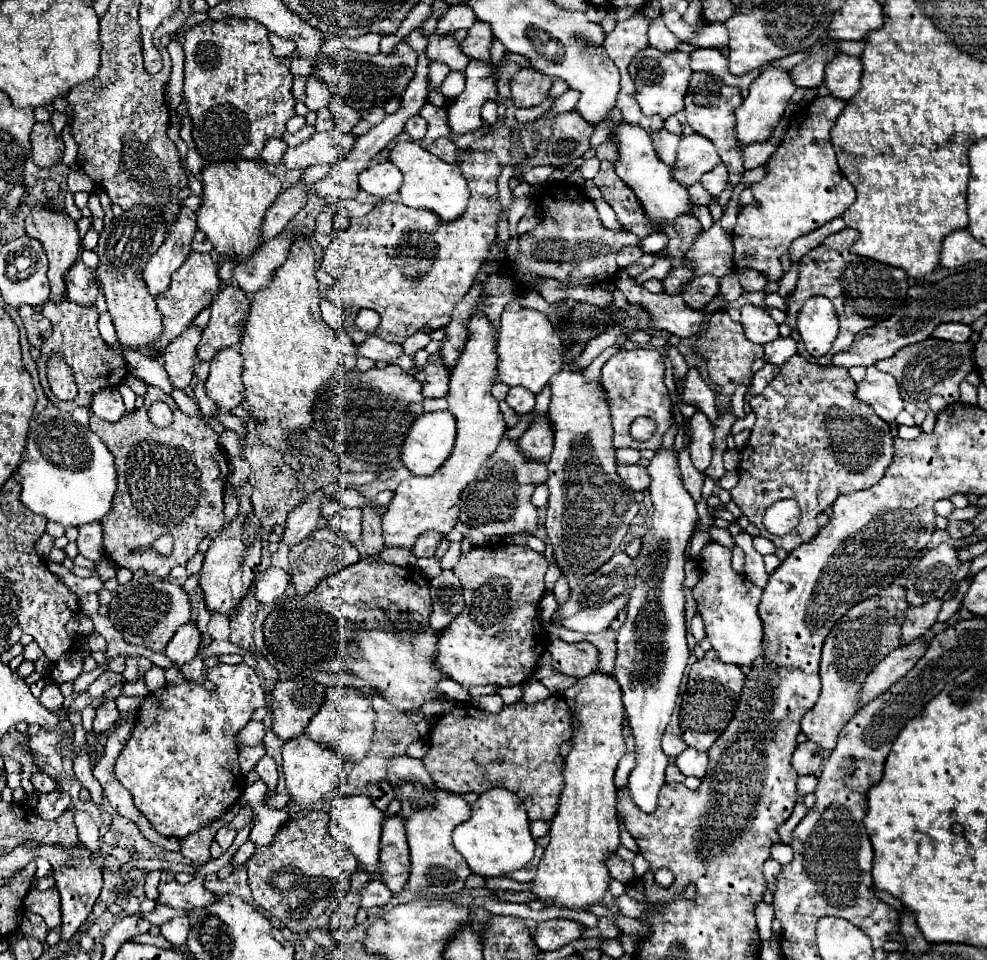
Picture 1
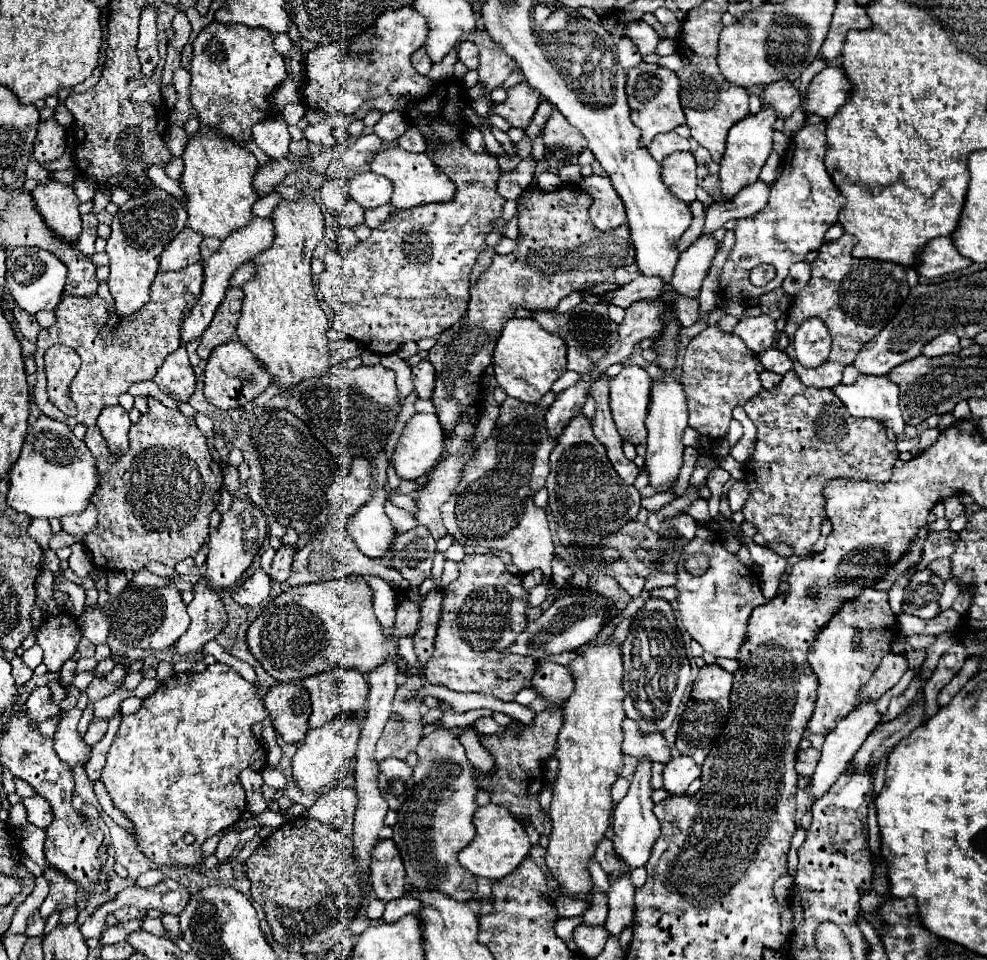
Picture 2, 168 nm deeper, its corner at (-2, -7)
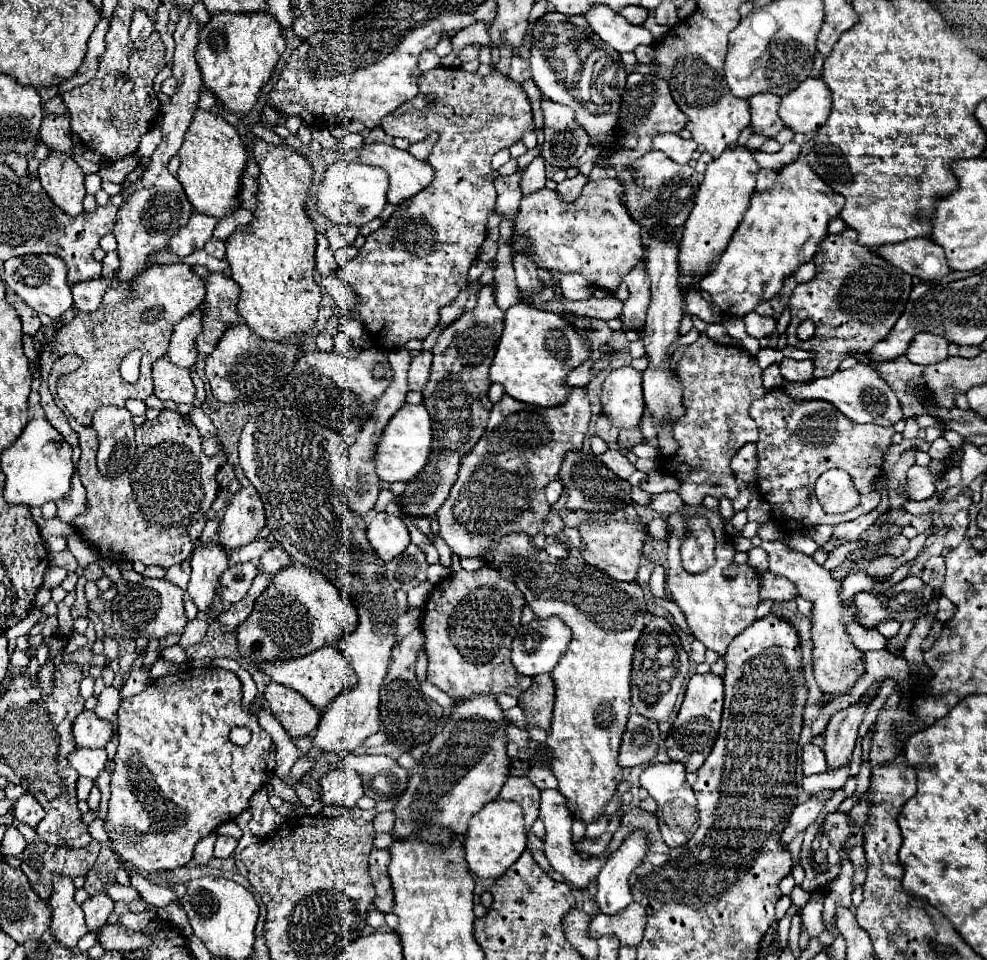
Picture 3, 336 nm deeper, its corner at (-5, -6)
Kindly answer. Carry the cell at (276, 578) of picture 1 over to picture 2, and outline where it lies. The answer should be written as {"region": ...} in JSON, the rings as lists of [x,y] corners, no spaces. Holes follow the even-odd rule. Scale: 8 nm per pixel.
{"region":[[[256,569],[246,581],[242,581],[234,593],[232,599],[242,607],[256,607],[270,595],[270,577],[264,569]]]}

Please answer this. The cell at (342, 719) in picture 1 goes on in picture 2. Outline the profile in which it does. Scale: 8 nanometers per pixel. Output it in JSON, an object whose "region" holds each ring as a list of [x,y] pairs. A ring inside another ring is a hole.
{"region":[[[332,667],[330,671],[322,671],[310,677],[304,677],[300,685],[308,691],[310,703],[312,703],[312,715],[310,715],[310,729],[320,727],[326,721],[332,721],[334,715],[342,711],[360,711],[366,705],[368,699],[368,681],[358,669],[354,667]]]}

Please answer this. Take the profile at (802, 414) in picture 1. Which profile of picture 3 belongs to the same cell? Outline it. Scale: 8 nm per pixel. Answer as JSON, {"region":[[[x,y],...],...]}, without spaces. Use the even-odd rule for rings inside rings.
{"region":[[[783,388],[767,392],[763,398],[757,398],[749,408],[751,418],[759,426],[759,442],[757,442],[757,454],[759,454],[759,468],[757,468],[757,490],[763,496],[763,500],[771,508],[771,520],[781,526],[785,532],[795,530],[809,530],[817,524],[837,526],[847,521],[855,520],[871,510],[875,510],[881,501],[881,496],[875,490],[875,478],[883,472],[883,460],[887,450],[891,448],[893,428],[891,426],[877,426],[877,424],[857,424],[845,418],[831,402],[827,400],[795,400],[791,398]],[[841,468],[851,474],[857,490],[861,490],[861,504],[845,513],[828,514],[823,512],[821,504],[815,496],[815,480],[831,470]]]}

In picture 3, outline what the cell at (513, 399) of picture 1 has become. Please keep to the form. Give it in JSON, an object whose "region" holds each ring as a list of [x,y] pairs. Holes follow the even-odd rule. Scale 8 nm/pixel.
{"region":[[[571,388],[569,398],[563,406],[553,408],[533,408],[519,400],[513,400],[511,396],[503,396],[501,402],[497,402],[491,410],[491,418],[487,424],[485,434],[475,444],[475,448],[463,456],[461,468],[457,474],[457,482],[451,488],[449,498],[445,504],[435,512],[439,526],[439,534],[443,534],[443,540],[451,546],[453,554],[463,556],[481,556],[485,550],[491,548],[493,542],[499,542],[509,532],[525,532],[529,536],[535,536],[537,532],[543,532],[547,514],[549,514],[549,502],[545,498],[543,488],[557,478],[559,468],[563,464],[567,450],[579,450],[583,444],[583,438],[587,434],[591,410],[589,400],[585,394],[585,388]]]}

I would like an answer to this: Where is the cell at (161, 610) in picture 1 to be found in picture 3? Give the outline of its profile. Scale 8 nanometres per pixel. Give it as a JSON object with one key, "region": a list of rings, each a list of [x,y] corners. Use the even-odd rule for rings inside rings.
{"region":[[[145,578],[139,584],[129,584],[121,588],[117,596],[111,600],[111,614],[113,614],[115,632],[131,640],[135,640],[137,636],[161,640],[169,634],[181,634],[187,624],[183,608],[183,590],[167,580]]]}

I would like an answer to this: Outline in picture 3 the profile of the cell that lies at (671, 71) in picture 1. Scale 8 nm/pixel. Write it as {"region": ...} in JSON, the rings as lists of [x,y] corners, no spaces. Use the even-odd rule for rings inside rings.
{"region":[[[633,72],[633,74],[627,76],[627,86],[625,86],[623,102],[621,102],[621,132],[619,134],[623,136],[623,142],[625,142],[625,148],[627,148],[625,156],[623,156],[623,152],[615,154],[613,158],[597,156],[595,164],[613,166],[613,168],[631,166],[635,160],[639,160],[641,156],[645,156],[651,150],[651,140],[657,134],[679,132],[681,128],[685,128],[685,124],[687,124],[687,116],[675,104],[667,82],[659,76],[655,76],[655,74]]]}

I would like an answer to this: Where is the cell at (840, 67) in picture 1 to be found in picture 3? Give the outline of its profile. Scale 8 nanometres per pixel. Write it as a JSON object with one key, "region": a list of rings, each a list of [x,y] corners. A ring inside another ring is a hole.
{"region":[[[817,76],[817,78],[807,78],[805,82],[801,82],[797,90],[789,92],[783,98],[779,116],[785,122],[785,126],[789,126],[793,132],[815,132],[819,126],[825,124],[825,118],[829,118],[829,110],[831,110],[831,90],[825,84],[825,80]]]}

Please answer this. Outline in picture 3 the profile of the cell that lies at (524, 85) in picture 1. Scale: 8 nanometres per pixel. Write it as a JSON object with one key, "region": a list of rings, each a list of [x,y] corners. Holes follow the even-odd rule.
{"region":[[[433,68],[421,74],[419,88],[419,94],[413,100],[401,104],[393,114],[389,114],[389,118],[381,122],[381,128],[389,136],[399,136],[409,142],[419,142],[437,132],[437,142],[427,158],[427,162],[435,170],[433,186],[421,190],[421,194],[415,194],[413,198],[409,198],[409,202],[397,206],[393,216],[379,230],[367,236],[367,242],[359,250],[359,254],[337,270],[337,278],[343,280],[347,288],[357,296],[355,310],[341,316],[361,322],[367,330],[367,342],[373,348],[383,350],[403,348],[413,338],[425,340],[437,324],[439,308],[451,304],[467,286],[469,268],[477,260],[479,246],[487,236],[487,218],[495,212],[497,202],[491,158],[501,148],[507,148],[515,140],[519,140],[523,132],[535,128],[531,102],[523,86],[499,72],[479,76],[477,72],[467,72],[463,68]]]}

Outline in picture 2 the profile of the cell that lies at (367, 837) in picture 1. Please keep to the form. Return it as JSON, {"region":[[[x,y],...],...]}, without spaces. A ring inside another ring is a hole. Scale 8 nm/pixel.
{"region":[[[338,785],[318,795],[316,803],[308,809],[308,815],[322,823],[334,825],[346,833],[352,833],[356,803],[358,803],[356,791],[352,787]]]}

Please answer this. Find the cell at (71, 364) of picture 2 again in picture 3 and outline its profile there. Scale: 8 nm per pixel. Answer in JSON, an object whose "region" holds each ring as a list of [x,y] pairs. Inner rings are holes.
{"region":[[[65,354],[61,358],[55,360],[51,374],[49,374],[49,388],[53,394],[54,401],[61,410],[67,415],[68,421],[71,422],[73,430],[79,434],[79,446],[81,446],[81,458],[79,458],[79,478],[87,490],[87,512],[83,516],[79,516],[73,524],[77,528],[77,532],[99,552],[101,558],[109,560],[109,562],[137,562],[141,560],[145,566],[155,564],[161,568],[169,568],[175,564],[181,564],[183,560],[191,558],[193,550],[195,550],[195,542],[189,538],[187,534],[187,526],[191,526],[193,522],[197,522],[199,518],[203,518],[207,514],[207,510],[211,508],[217,492],[219,492],[219,484],[215,480],[219,468],[227,462],[225,454],[207,458],[201,450],[201,436],[195,428],[195,424],[189,420],[189,416],[183,416],[177,410],[161,410],[161,414],[155,420],[147,420],[143,426],[139,426],[135,430],[135,440],[137,440],[137,456],[135,456],[135,464],[131,470],[127,470],[125,474],[117,476],[117,478],[105,478],[103,474],[97,472],[97,464],[95,464],[95,456],[97,456],[97,432],[93,426],[83,426],[79,422],[75,422],[75,418],[63,408],[61,400],[57,395],[57,378],[63,374],[69,374],[73,370],[77,370],[81,366],[81,358],[75,354]]]}

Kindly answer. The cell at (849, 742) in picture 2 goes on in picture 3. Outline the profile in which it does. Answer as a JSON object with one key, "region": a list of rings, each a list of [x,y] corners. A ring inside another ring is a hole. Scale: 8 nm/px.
{"region":[[[821,790],[821,792],[815,792],[803,804],[797,804],[793,808],[793,814],[791,814],[789,824],[785,826],[785,834],[783,834],[785,844],[789,844],[799,832],[803,832],[807,826],[811,826],[817,820],[817,816],[825,808],[825,804],[831,800],[831,796],[833,796],[833,790]]]}

